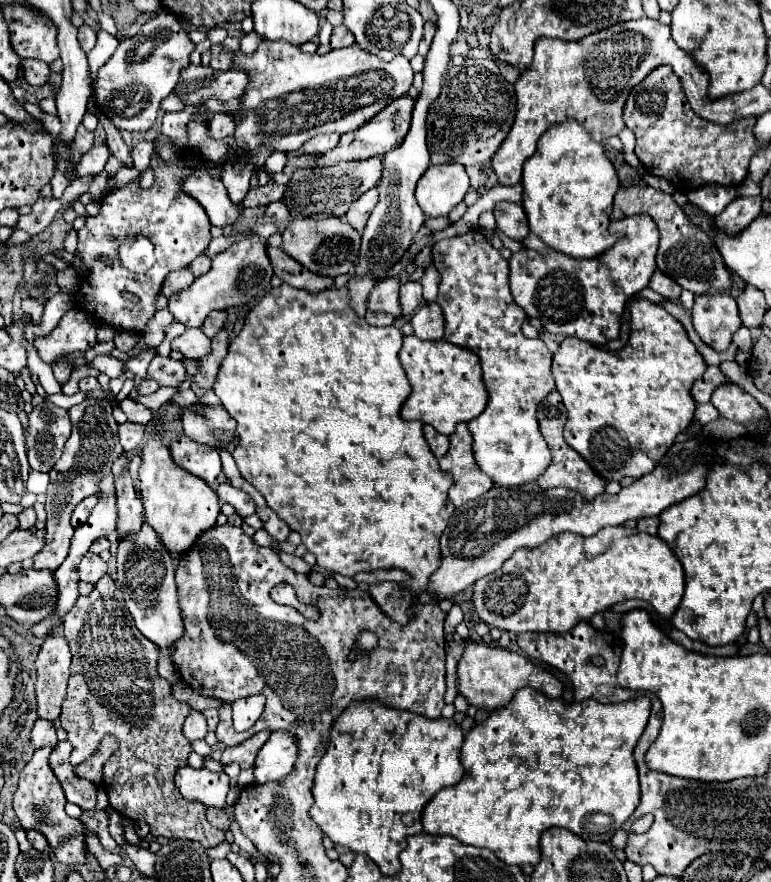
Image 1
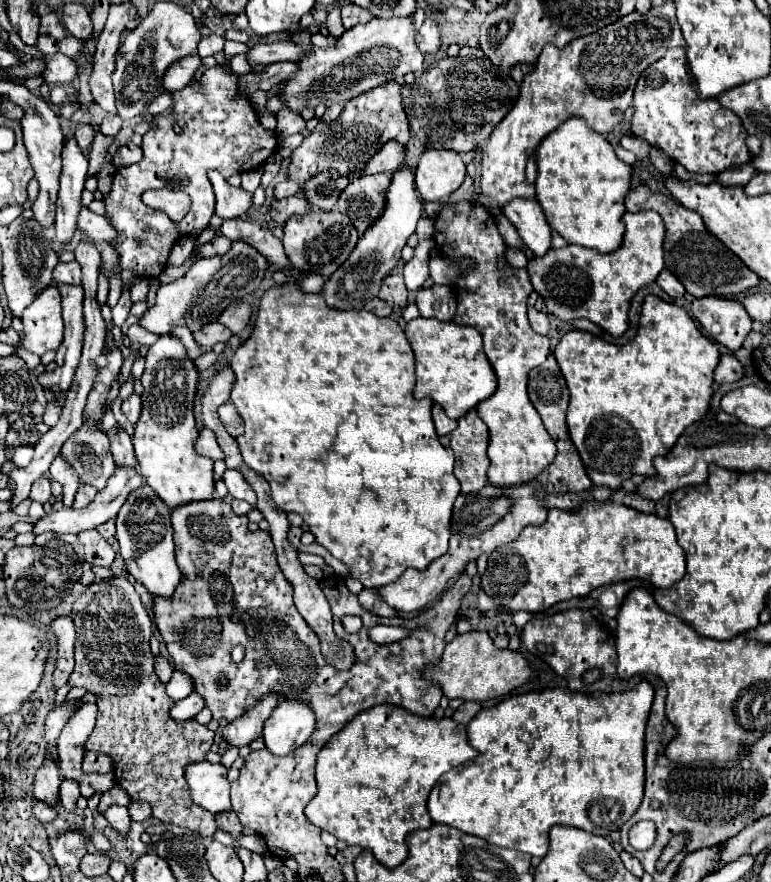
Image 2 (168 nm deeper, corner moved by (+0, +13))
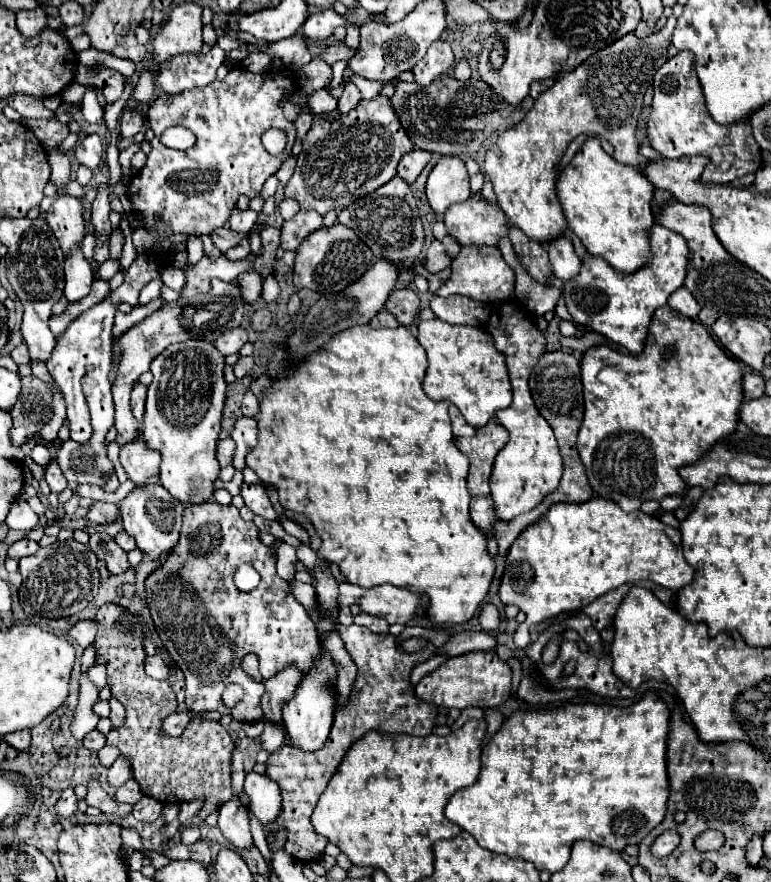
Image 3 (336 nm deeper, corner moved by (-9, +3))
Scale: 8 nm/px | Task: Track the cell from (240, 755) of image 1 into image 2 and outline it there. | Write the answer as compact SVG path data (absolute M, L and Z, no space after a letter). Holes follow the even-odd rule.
M276 695L262 697L262 701L254 709L246 711L240 719L236 719L224 727L224 731L222 731L224 741L238 749L244 745L250 745L254 739L258 739L262 735L264 721L272 715L276 705L278 705Z

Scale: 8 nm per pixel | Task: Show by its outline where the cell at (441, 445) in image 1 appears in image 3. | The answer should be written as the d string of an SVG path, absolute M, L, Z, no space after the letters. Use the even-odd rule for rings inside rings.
M455 405L449 407L449 415L451 415L451 421L453 421L453 435L455 435L455 437L471 437L471 435L477 431L475 427L471 427L471 425L463 419L463 415L459 413L459 409L457 409Z

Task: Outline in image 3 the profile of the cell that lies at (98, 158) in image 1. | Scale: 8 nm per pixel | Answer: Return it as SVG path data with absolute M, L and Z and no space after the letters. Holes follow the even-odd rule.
M137 109L125 111L125 113L121 115L121 121L119 121L121 137L133 137L133 135L137 135L137 133L143 129L145 121L147 121L147 117L145 117L141 111L137 111Z

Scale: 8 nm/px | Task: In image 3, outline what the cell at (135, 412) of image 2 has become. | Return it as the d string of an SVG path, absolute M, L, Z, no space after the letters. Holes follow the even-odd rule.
M137 383L131 391L131 407L133 407L133 415L139 423L145 413L145 393L147 393L147 387L143 383Z

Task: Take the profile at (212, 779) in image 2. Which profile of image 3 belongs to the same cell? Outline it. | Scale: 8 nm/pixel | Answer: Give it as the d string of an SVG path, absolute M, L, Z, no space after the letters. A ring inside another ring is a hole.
M237 797L219 807L219 829L239 851L253 847L249 815L245 811L245 805Z

